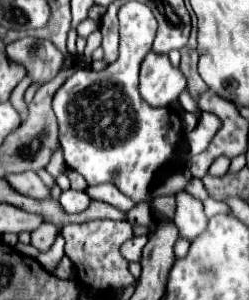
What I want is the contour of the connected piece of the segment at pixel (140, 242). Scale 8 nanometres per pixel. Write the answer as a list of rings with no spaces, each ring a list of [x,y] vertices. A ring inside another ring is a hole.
[[[133,237],[123,245],[123,257],[127,257],[127,261],[139,261],[145,243],[147,243],[147,237]]]

